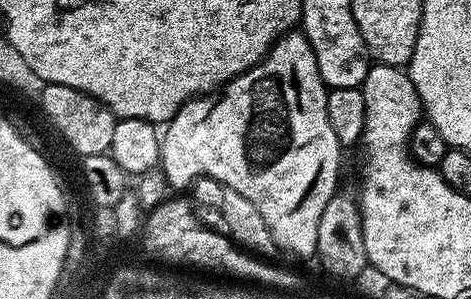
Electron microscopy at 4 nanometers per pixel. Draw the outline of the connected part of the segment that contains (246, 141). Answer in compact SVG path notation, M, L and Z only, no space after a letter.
M301 32L283 34L257 65L222 87L223 95L216 102L211 96L193 98L166 123L161 134L159 161L169 186L177 188L198 178L212 178L220 182L221 187L236 190L257 206L280 251L288 250L299 258L310 254L312 257L317 251L317 224L321 224L321 212L325 212L325 204L329 204L341 186L341 147L329 124L327 92L309 40Z

